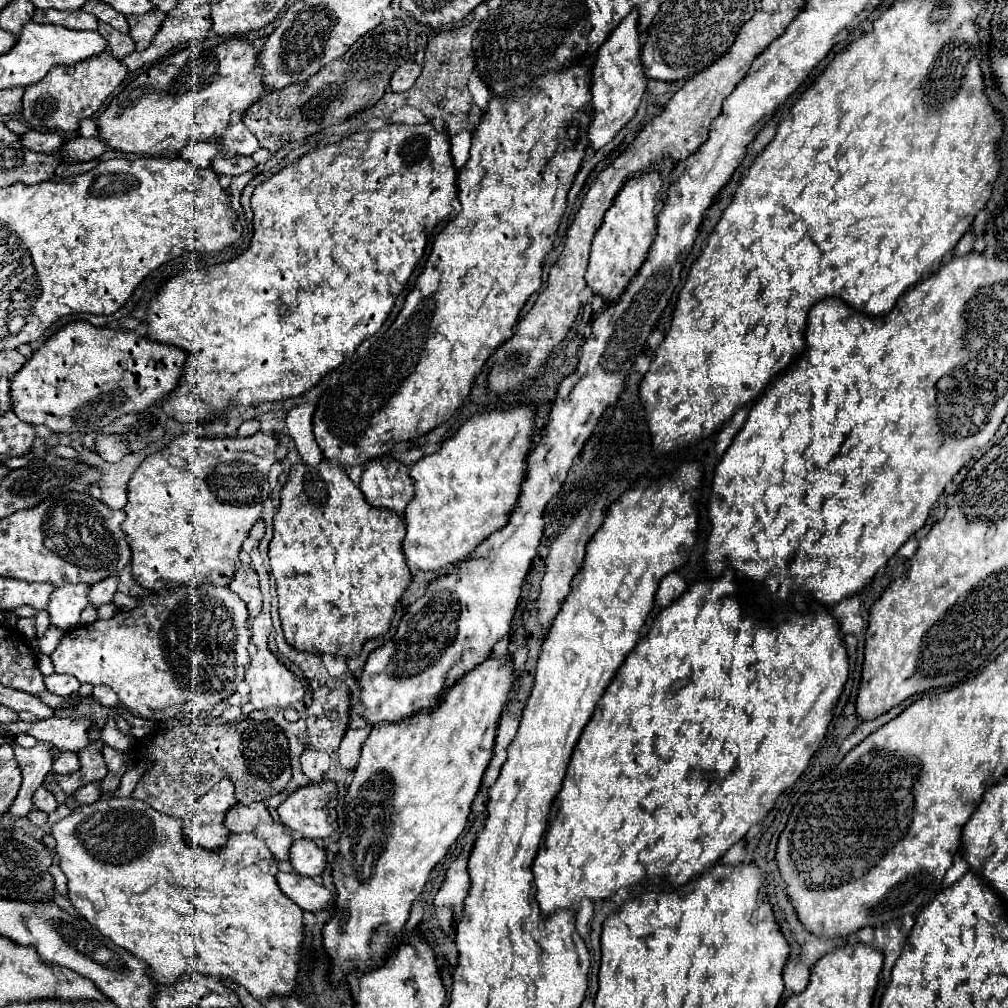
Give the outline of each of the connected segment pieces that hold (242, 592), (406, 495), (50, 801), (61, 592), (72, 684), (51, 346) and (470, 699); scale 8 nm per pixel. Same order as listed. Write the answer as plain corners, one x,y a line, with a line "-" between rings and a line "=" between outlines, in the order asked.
239,563
237,565
237,573
235,573
235,579
231,581
229,585
231,591
235,591
239,597
243,597
245,605
247,605
247,611
249,611
249,617
257,617
261,613
261,591
259,591
259,577
257,573
=
381,459
369,461
361,475
361,491
369,505
403,515
405,507
413,499
413,481
409,467
391,459
389,469
=
39,787
39,789
35,791
35,795
33,795
33,805
35,805
37,809
45,811
45,813
51,813
51,811
57,809
55,797
53,797
45,787
=
65,585
57,587
47,605
51,625
59,629
73,629
79,625
79,615
87,607
87,585
=
53,673
53,675
45,677
45,689
59,697
71,697
79,691
79,687
81,687
79,681
75,681
75,677
71,677
71,675
=
73,321
49,337
11,377
11,405
21,421
45,425
53,433
95,433
121,415
141,413
157,405
161,397
171,393
171,387
179,385
179,377
183,377
183,361
187,361
187,353
179,347
153,343
145,337
137,337
133,331
105,329
93,327
87,321
=
511,655
487,657
481,665
457,679
437,707
421,709
395,723
377,723
363,743
355,775
345,797
349,829
341,835
339,855
333,863
337,905
333,907
329,923
323,927
323,945
333,961
333,985
339,985
339,979
349,975
351,969
359,969
363,973
387,957
387,951
391,951
395,941
401,937
411,903
421,895
435,863
445,857
449,847
463,833
471,813
469,807
481,787
483,773
493,755
497,723
507,707
513,681
515,663

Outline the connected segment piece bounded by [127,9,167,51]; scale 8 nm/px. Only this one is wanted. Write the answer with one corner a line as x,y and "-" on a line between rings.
155,9
151,13
145,13
145,15
129,15
127,21
129,21
129,27
131,27
131,37
137,45
137,51
143,51
151,45
153,37
157,35
157,31
161,29
161,23
165,21
167,13

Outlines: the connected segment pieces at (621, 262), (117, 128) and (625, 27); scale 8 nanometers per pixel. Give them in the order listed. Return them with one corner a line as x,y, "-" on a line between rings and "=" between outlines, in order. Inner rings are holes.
653,171
629,179
625,187
619,191
617,201
613,201
611,209
605,213
603,225
593,239
589,269
585,273
587,287
591,287
595,295
603,297
605,303
613,303
621,297
621,293
625,291
629,281
637,275
639,267
645,263
649,255
649,249
657,235
657,219
653,209
659,187
661,177
=
231,37
215,49
195,43
153,65
113,97
97,119
99,139
121,153
179,153
193,141
209,141
223,135
229,115
251,107
261,93
257,51
251,41
=
637,13
627,15
619,27
611,33
611,37
599,47
595,63
591,67
591,107
593,107
593,119
587,127
587,145
593,151
599,151
603,145
607,145
637,113
637,107
641,103
641,97
647,89
647,79
643,77
643,69
639,69
639,31
637,31

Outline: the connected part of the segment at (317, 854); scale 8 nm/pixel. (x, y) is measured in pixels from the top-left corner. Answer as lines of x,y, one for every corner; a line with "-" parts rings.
295,839
291,847
291,865
305,877
321,877
327,867
327,857
315,841

